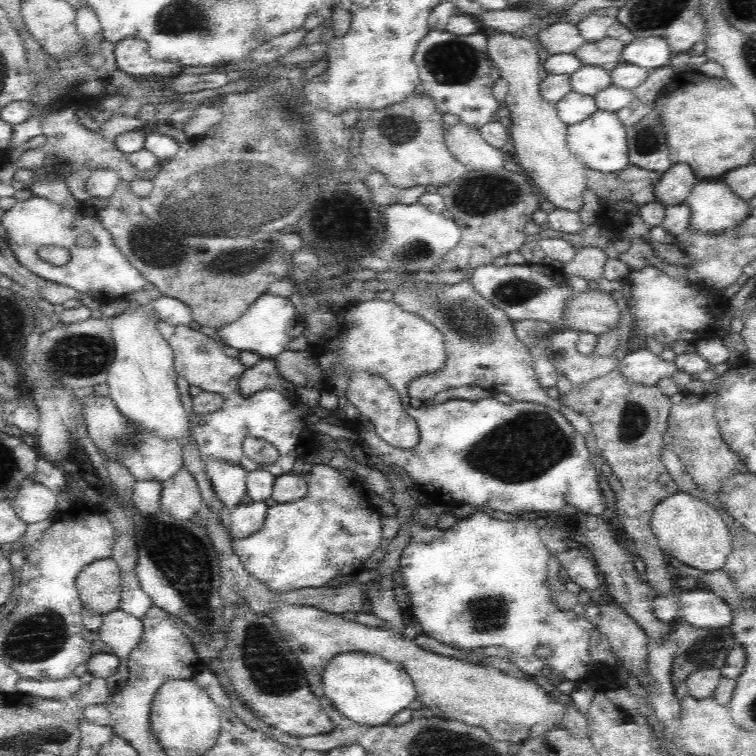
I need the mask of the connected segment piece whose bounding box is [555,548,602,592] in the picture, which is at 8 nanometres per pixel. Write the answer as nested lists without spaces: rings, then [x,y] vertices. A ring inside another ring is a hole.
[[[568,549],[558,552],[555,557],[571,580],[582,588],[582,592],[594,592],[602,583],[600,574],[596,572],[596,565],[590,552],[585,549]]]

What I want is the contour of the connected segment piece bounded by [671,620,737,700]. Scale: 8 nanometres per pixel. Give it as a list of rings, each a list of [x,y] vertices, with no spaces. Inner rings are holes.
[[[678,620],[672,624],[672,636],[676,639],[678,648],[676,656],[674,656],[674,664],[672,665],[672,684],[676,691],[676,697],[680,700],[683,696],[689,694],[686,682],[687,676],[702,667],[718,667],[724,666],[726,655],[732,646],[737,646],[734,636],[732,636],[729,628],[694,628],[691,624]]]

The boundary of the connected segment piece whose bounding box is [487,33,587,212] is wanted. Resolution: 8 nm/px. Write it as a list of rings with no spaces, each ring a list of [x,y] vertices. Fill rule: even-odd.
[[[487,34],[487,53],[492,64],[499,70],[500,78],[508,83],[508,92],[505,96],[506,106],[511,118],[510,140],[516,148],[518,160],[522,170],[526,172],[534,184],[540,188],[540,192],[545,196],[548,202],[552,202],[556,208],[578,212],[583,206],[584,192],[587,189],[587,180],[585,177],[585,164],[577,161],[577,158],[570,152],[567,147],[567,125],[565,125],[557,113],[557,107],[542,98],[539,91],[543,70],[543,53],[535,40],[528,39],[516,34],[496,34],[488,36]]]

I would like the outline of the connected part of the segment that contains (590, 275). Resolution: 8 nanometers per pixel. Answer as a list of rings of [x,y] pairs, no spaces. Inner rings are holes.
[[[576,246],[570,262],[563,265],[564,274],[579,276],[586,281],[598,280],[603,276],[608,255],[597,246]]]

